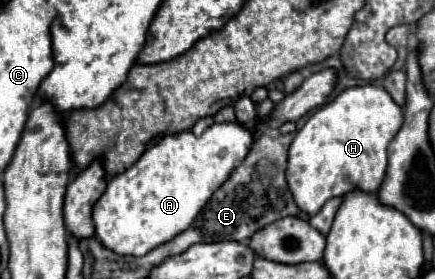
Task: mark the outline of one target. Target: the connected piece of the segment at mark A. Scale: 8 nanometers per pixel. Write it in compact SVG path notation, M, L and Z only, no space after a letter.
M329 68L305 78L295 92L287 94L279 104L275 104L267 120L255 116L255 130L249 130L241 122L215 122L199 136L195 136L191 130L163 136L157 144L147 148L131 168L109 180L105 194L93 208L95 236L105 248L129 256L145 256L159 244L173 240L191 226L217 186L227 182L229 174L233 172L233 164L247 158L253 142L267 128L295 122L309 110L321 106L335 86L335 76L335 70Z

